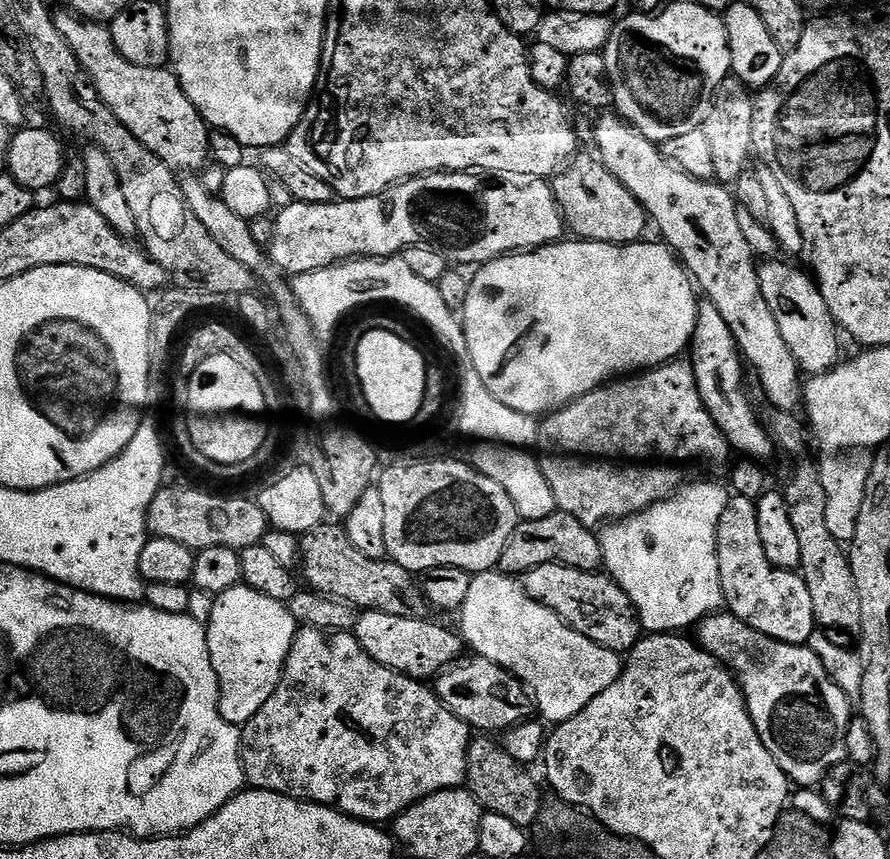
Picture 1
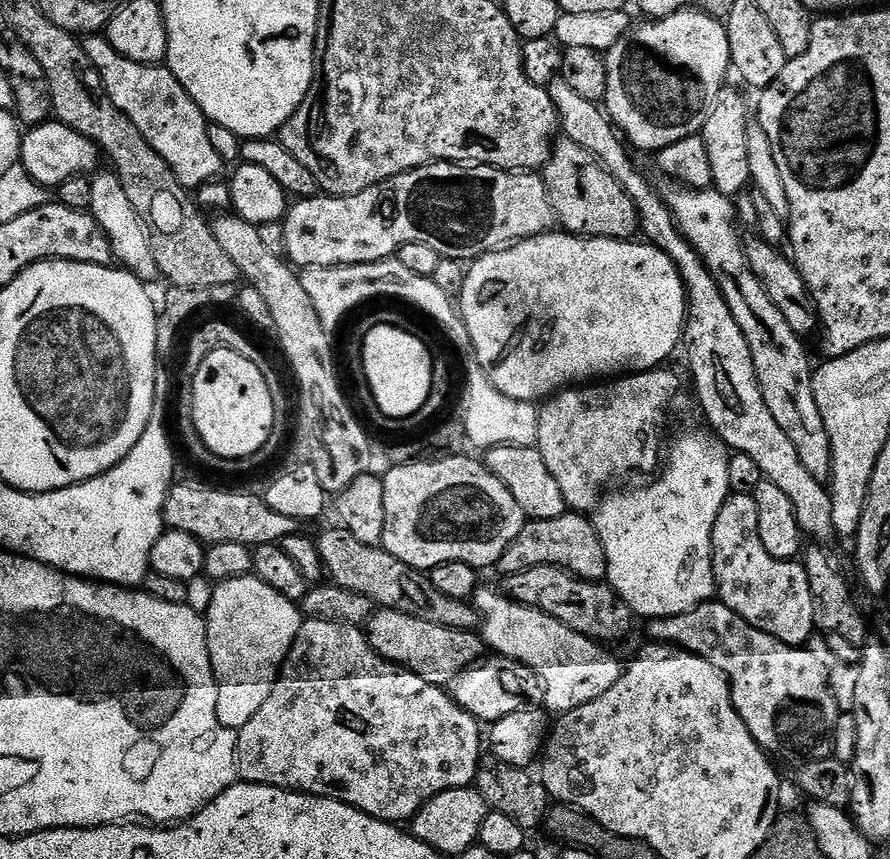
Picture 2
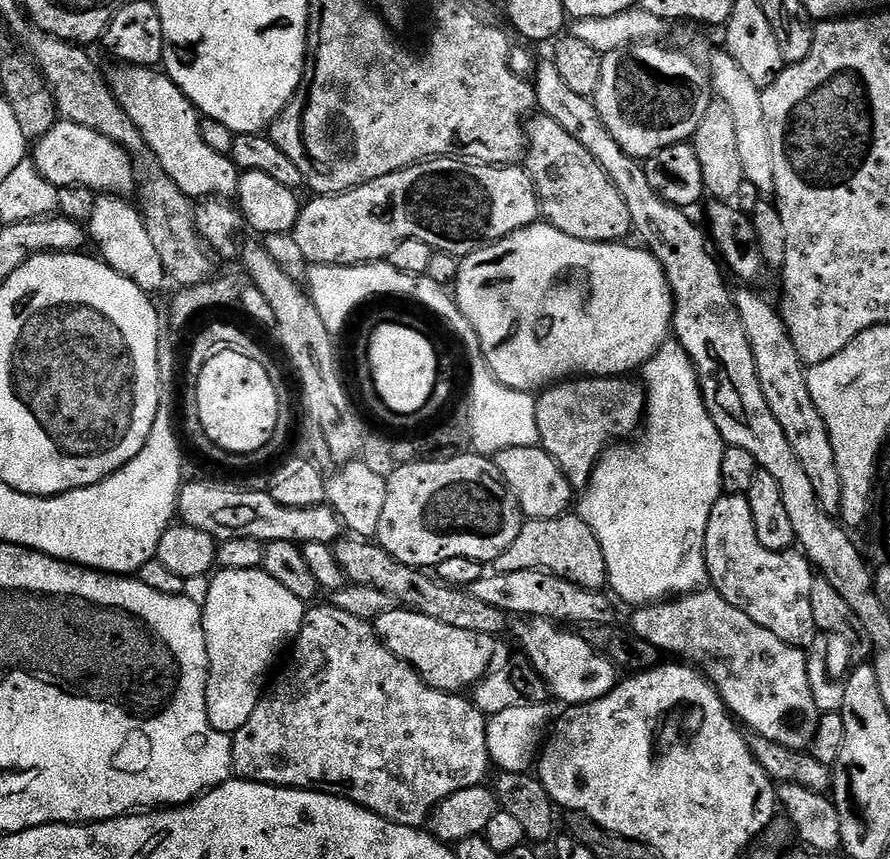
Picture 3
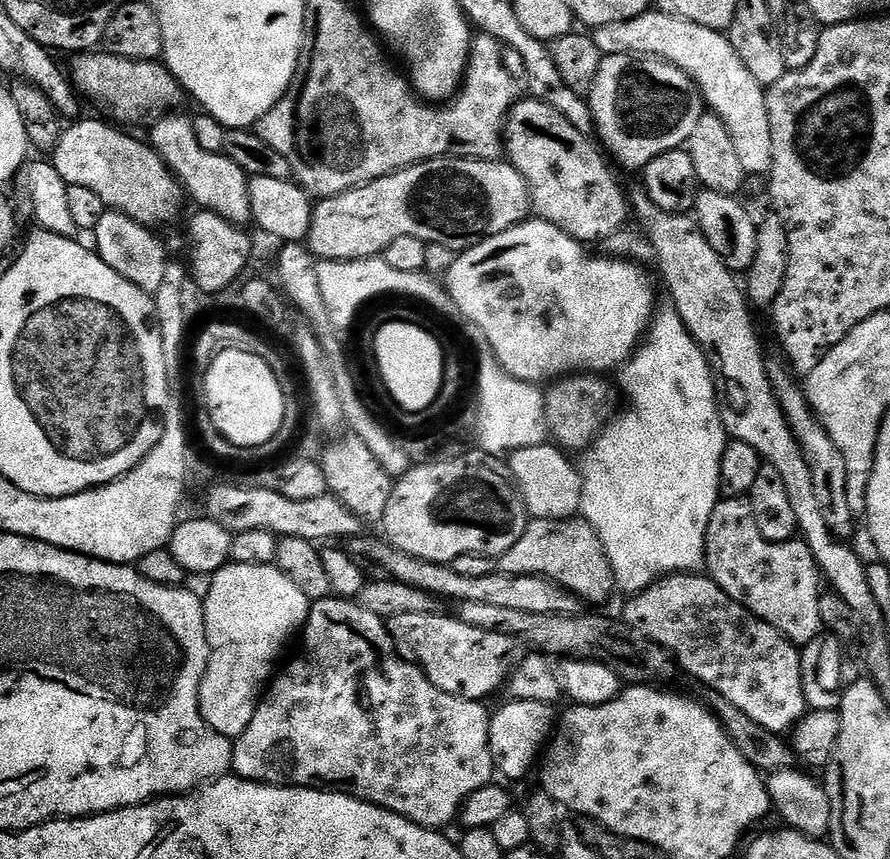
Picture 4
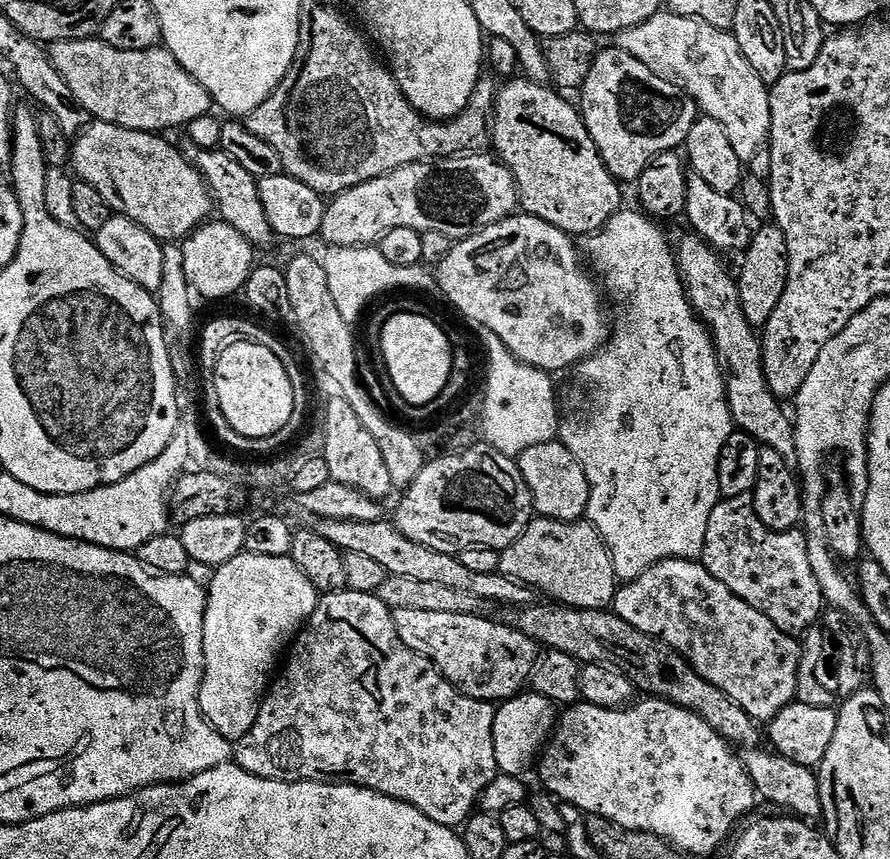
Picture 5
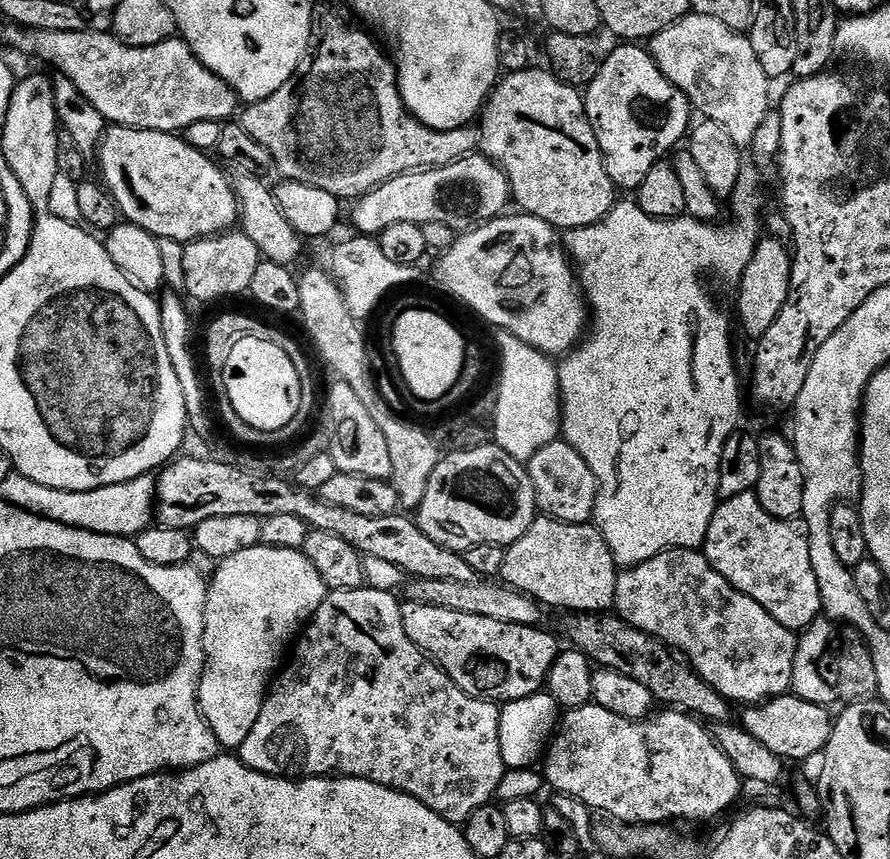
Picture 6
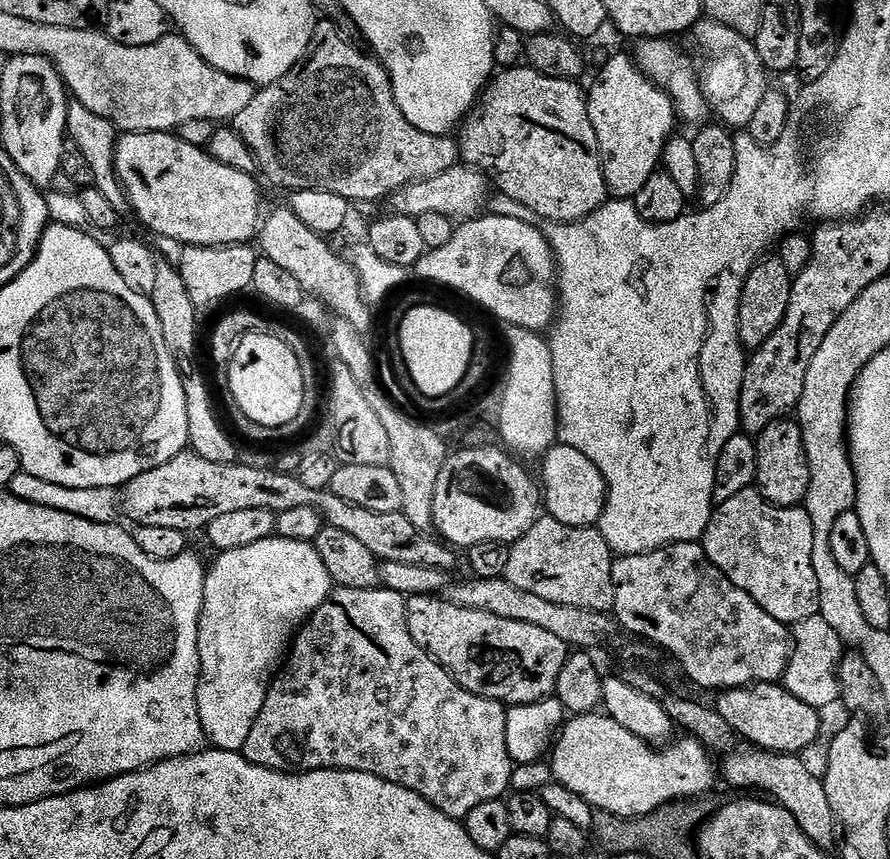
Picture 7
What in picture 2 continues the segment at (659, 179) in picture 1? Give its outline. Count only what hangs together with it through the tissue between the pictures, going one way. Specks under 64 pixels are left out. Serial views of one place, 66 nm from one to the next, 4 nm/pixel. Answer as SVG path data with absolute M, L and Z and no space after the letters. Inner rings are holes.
M672 186L669 189L669 192L663 193L664 203L672 211L681 234L691 242L694 251L710 270L714 282L718 284L718 290L722 292L722 298L726 300L726 306L730 308L730 314L734 314L734 322L738 322L738 330L742 330L742 335L746 338L746 346L750 346L750 358L754 358L754 374L758 378L758 386L762 390L766 410L774 414L774 422L782 426L782 434L786 434L790 442L794 442L794 450L798 450L798 458L804 469L814 479L827 481L832 474L832 447L830 434L826 434L826 422L822 418L822 410L818 410L818 402L814 398L812 389L814 364L808 361L808 352L804 349L805 341L797 332L790 330L790 324L783 317L782 310L778 310L778 306L770 302L770 294L766 294L762 282L746 262L742 238L736 234L736 228L732 225L732 219L736 216L736 208L732 204L735 203L715 190L694 192L691 188L679 186Z

